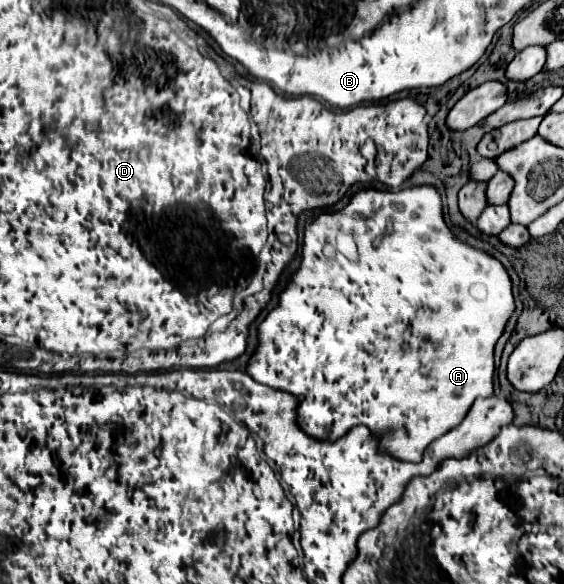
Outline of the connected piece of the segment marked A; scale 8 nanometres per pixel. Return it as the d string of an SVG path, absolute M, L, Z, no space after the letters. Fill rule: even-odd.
M412 185L412 187L402 189L402 191L400 191L400 189L398 189L398 191L394 191L394 189L374 189L374 187L356 191L356 193L350 197L350 201L348 201L348 205L346 205L344 209L334 213L322 212L316 218L314 217L312 222L306 225L301 256L301 265L298 267L298 271L290 275L290 281L288 281L286 289L282 289L280 295L278 295L278 305L276 305L276 307L266 315L266 319L258 325L258 345L256 345L256 351L252 353L252 357L250 357L248 365L246 365L246 373L248 373L252 379L256 379L258 383L264 383L264 385L268 385L268 387L272 387L272 389L280 389L280 391L292 393L294 397L300 397L298 407L296 407L296 415L300 415L300 417L296 417L296 421L298 421L300 429L302 429L304 433L308 433L310 437L314 437L314 439L318 439L318 441L338 441L338 439L340 439L342 435L346 435L354 425L366 425L366 427L370 429L370 433L380 439L380 443L378 443L378 451L380 451L380 453L388 453L388 455L392 455L394 459L400 459L400 461L420 463L424 449L426 449L432 441L436 441L438 437L446 435L448 429L454 429L456 425L460 425L460 421L466 417L466 413L468 413L468 409L470 409L470 405L474 403L476 397L488 397L488 395L494 393L494 359L492 359L492 357L494 357L494 345L496 345L496 341L500 339L500 335L504 333L504 327L506 327L506 323L510 321L510 317L512 317L512 313L514 313L514 309L516 309L516 303L514 303L514 299L512 299L512 295L510 295L510 293L512 293L512 279L510 279L508 271L504 269L504 265L502 265L498 259L494 259L494 257L488 255L486 251L474 249L474 245L468 245L466 241L462 241L462 239L454 233L454 229L446 225L446 221L444 221L444 209L442 209L442 197L440 197L440 193L438 193L438 189L436 189L434 185ZM340 233L342 233L342 235L348 235L348 237L350 237L350 233L352 233L352 239L354 239L354 243L356 243L356 247L358 247L358 259L356 259L356 261L350 261L346 255L342 255L342 253L338 253L338 251L336 251L334 257L328 255L328 253L330 253L328 249L332 249L332 247L326 247L326 243L336 243L336 239L340 239L340 237L338 237Z

